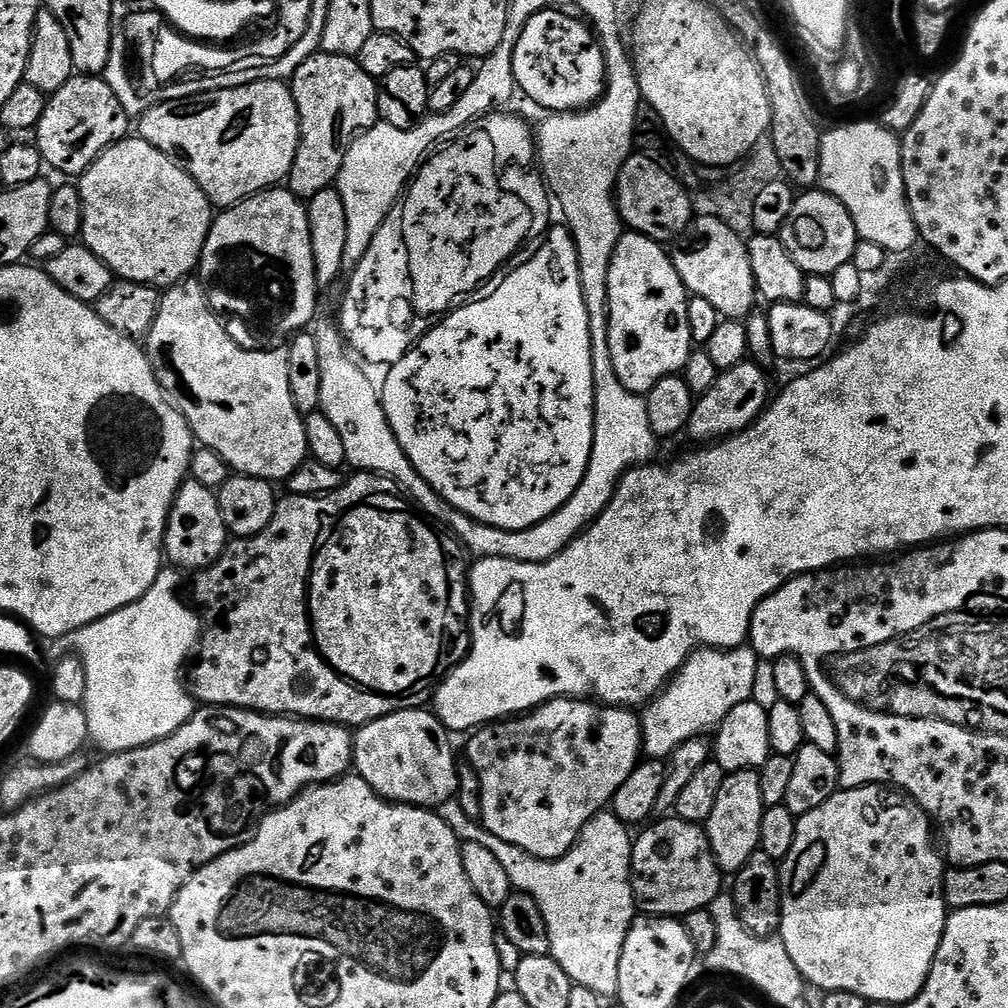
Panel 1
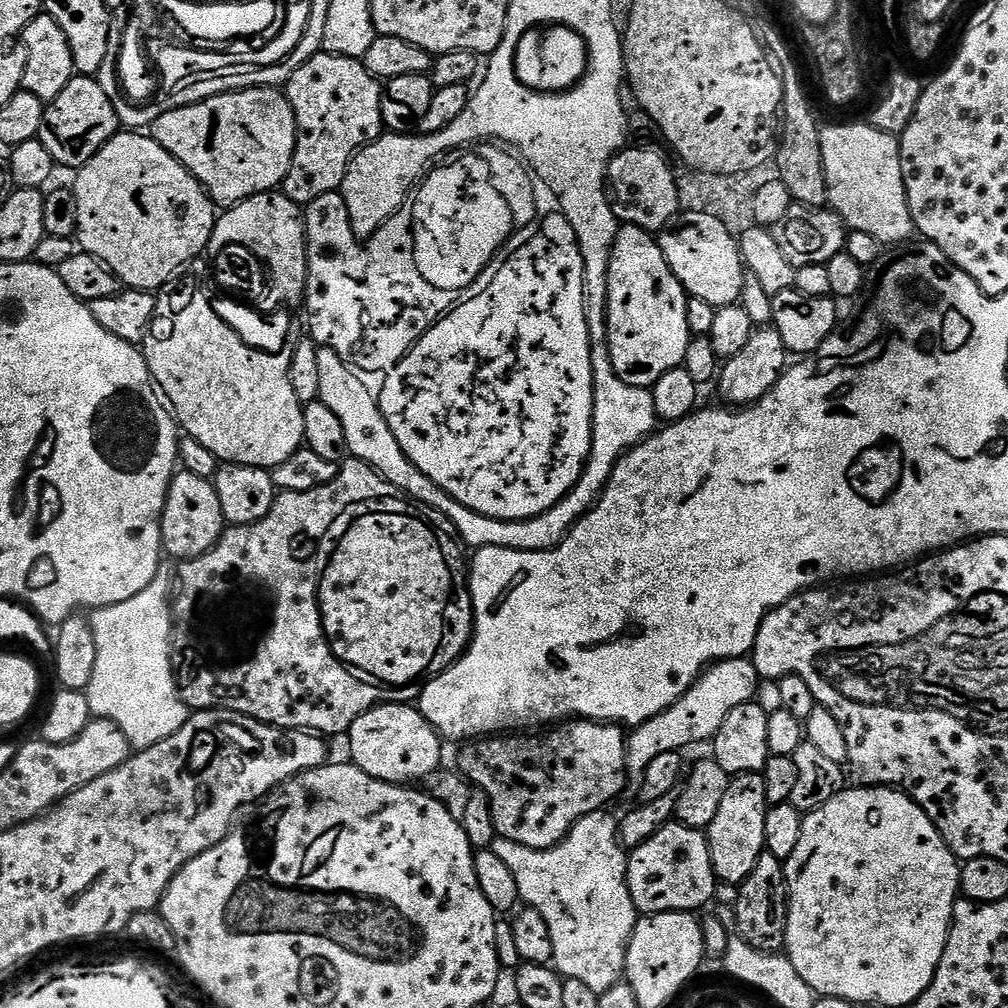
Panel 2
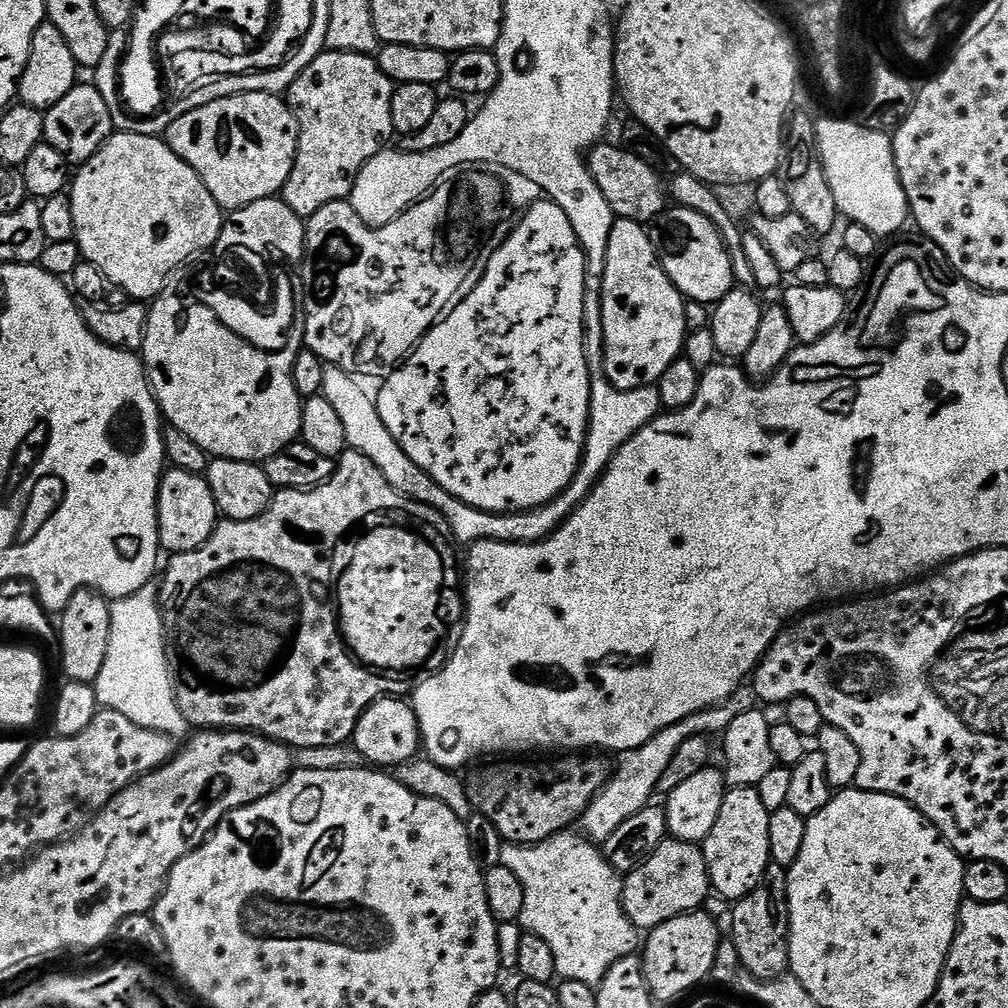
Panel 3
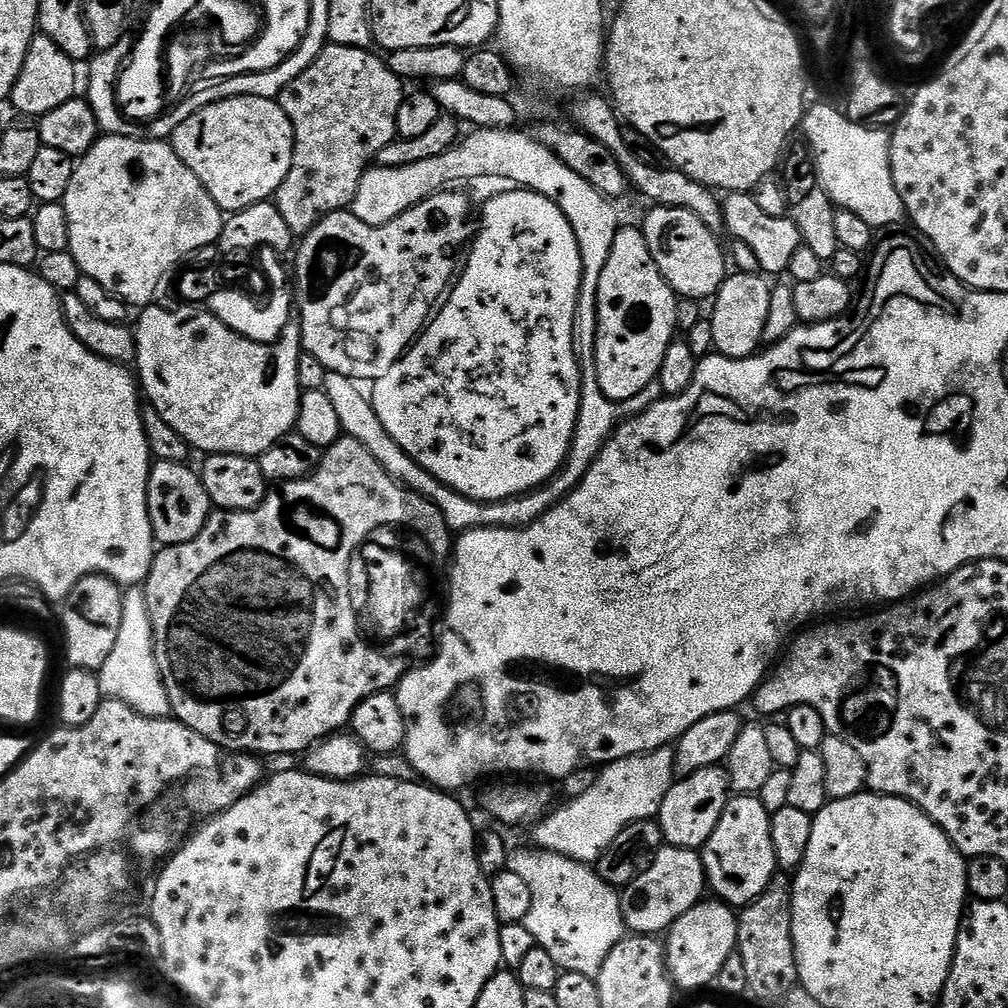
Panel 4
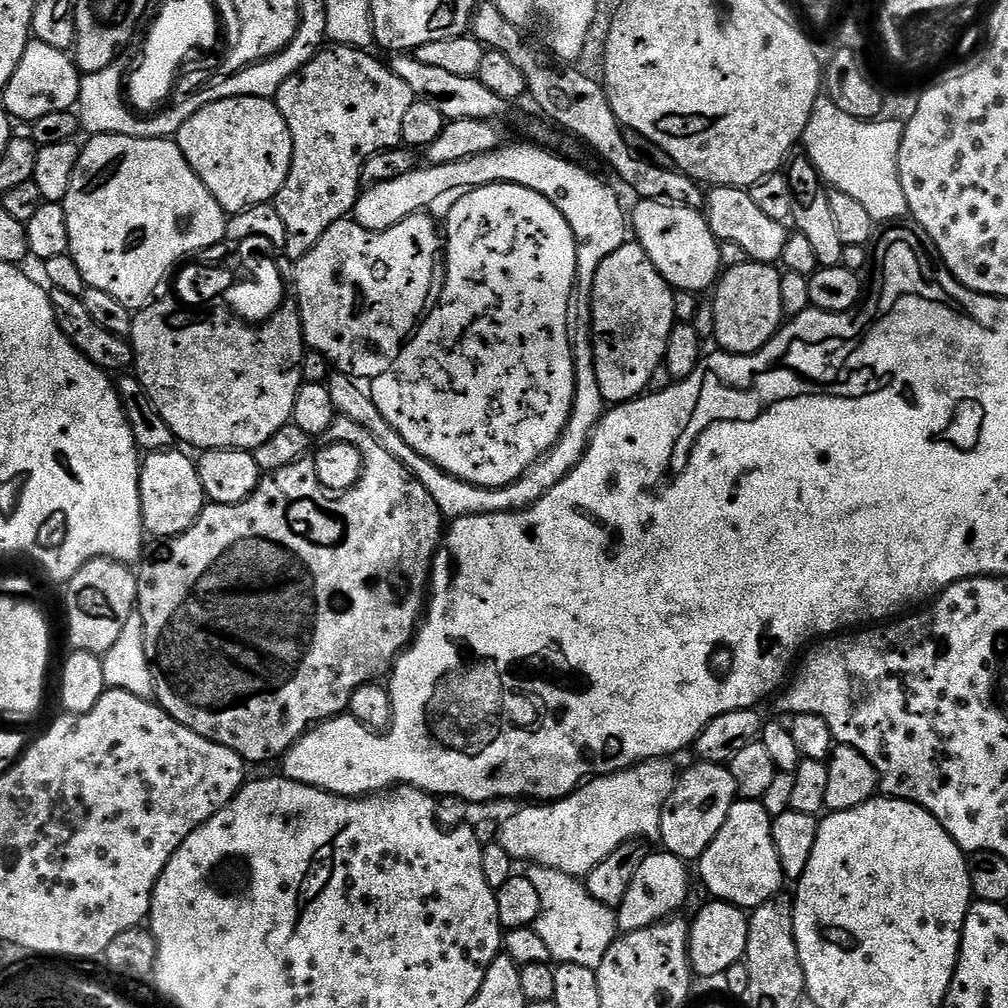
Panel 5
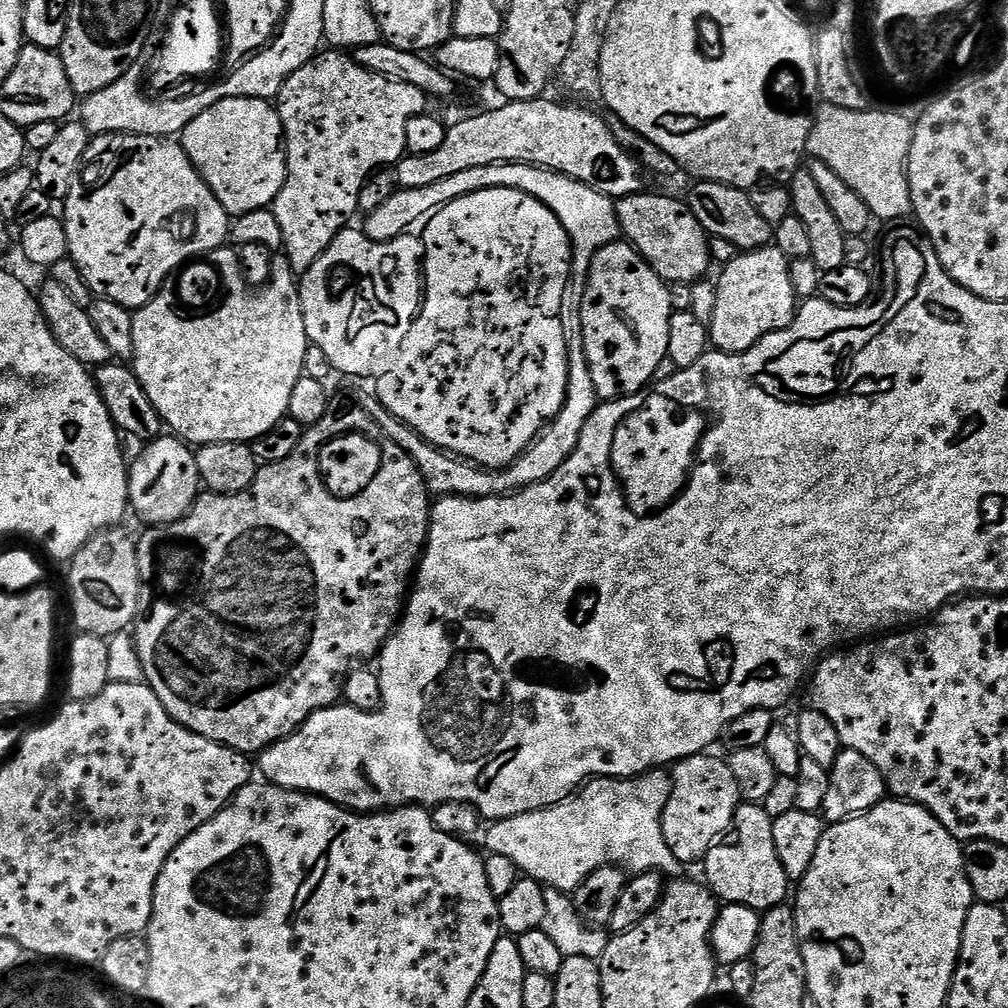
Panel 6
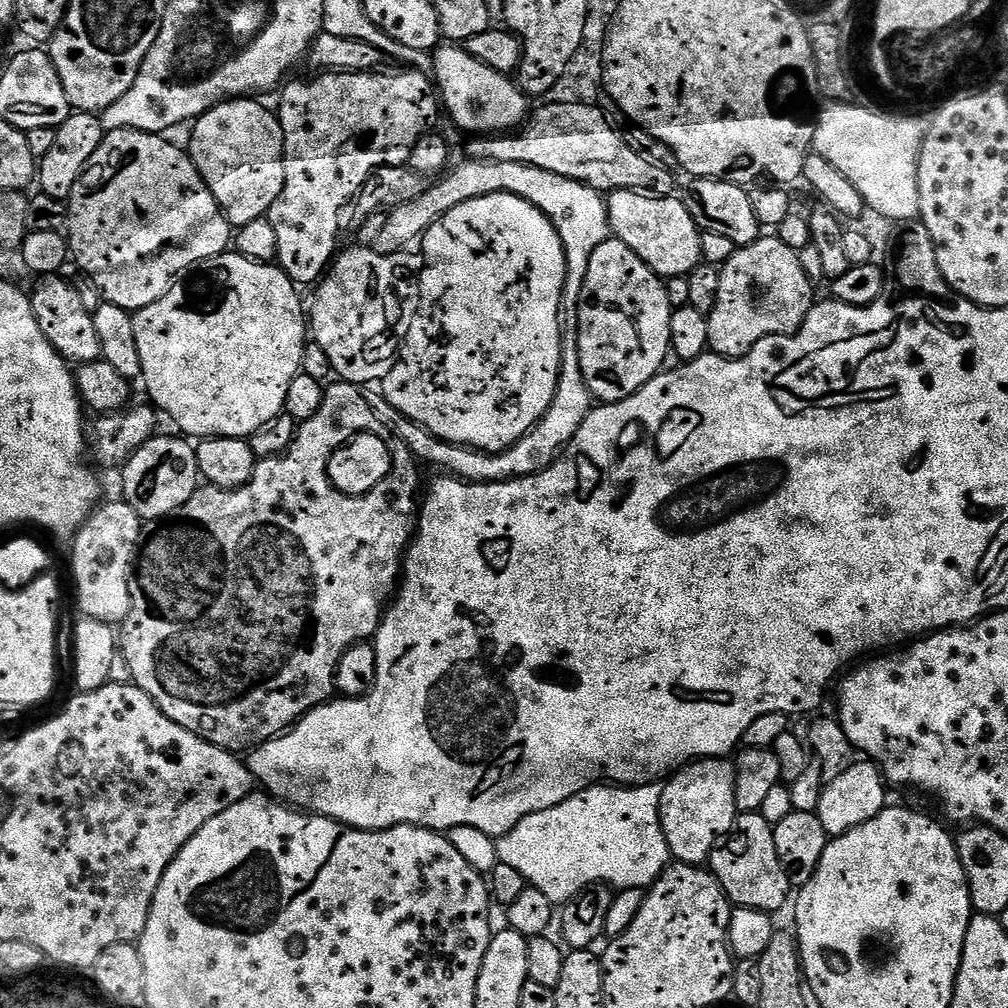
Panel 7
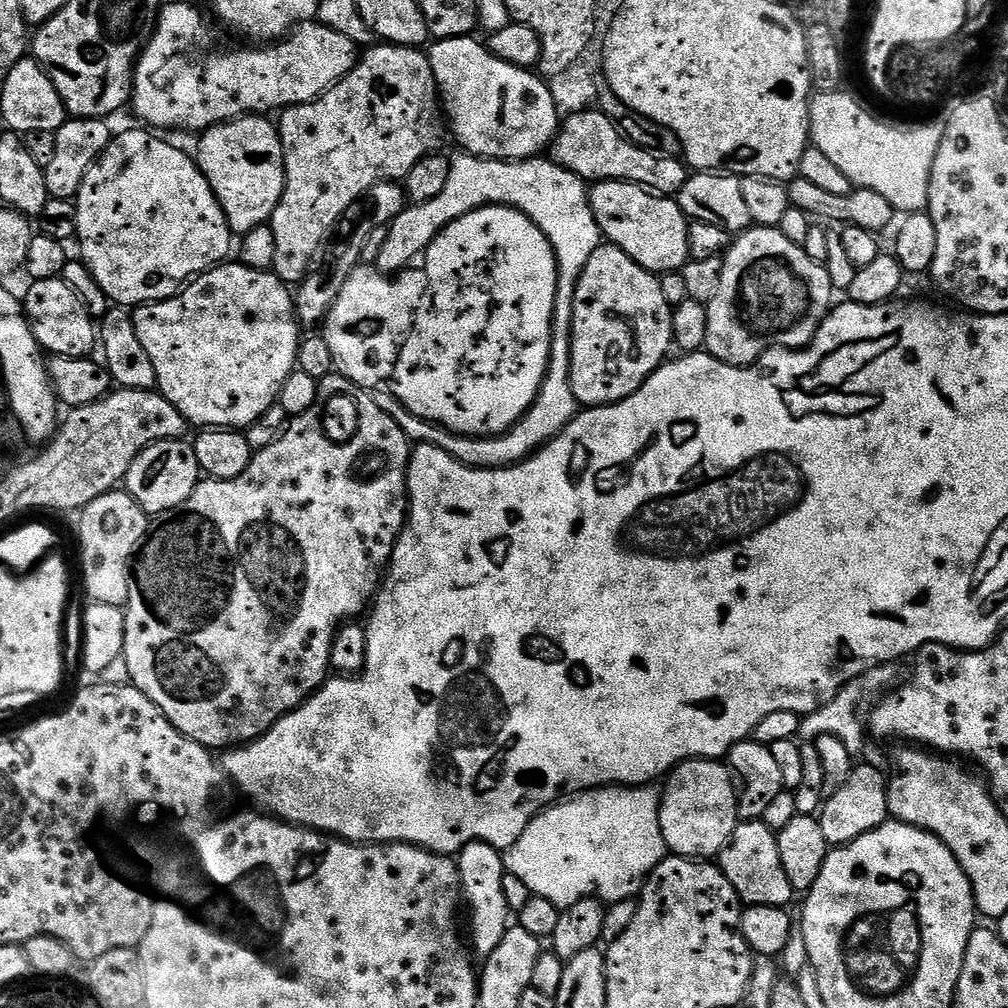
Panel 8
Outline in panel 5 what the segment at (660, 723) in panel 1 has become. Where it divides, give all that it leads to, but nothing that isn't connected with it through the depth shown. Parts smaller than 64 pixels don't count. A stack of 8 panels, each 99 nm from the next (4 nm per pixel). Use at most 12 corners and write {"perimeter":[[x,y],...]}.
{"perimeter":[[672,758],[589,779],[501,822],[513,861],[587,877],[659,837]]}

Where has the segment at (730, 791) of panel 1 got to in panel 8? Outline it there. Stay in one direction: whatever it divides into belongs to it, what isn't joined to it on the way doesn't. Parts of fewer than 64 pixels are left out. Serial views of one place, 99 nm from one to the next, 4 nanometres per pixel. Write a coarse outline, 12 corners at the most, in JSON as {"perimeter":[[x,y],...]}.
{"perimeter":[[737,823],[718,867],[745,905],[791,905],[777,833]]}

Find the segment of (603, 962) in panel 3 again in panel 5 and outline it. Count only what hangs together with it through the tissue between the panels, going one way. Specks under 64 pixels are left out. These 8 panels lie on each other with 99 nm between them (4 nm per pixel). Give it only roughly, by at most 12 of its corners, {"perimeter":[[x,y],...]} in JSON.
{"perimeter":[[529,867],[534,927],[556,964],[597,968],[615,911],[583,879]]}

